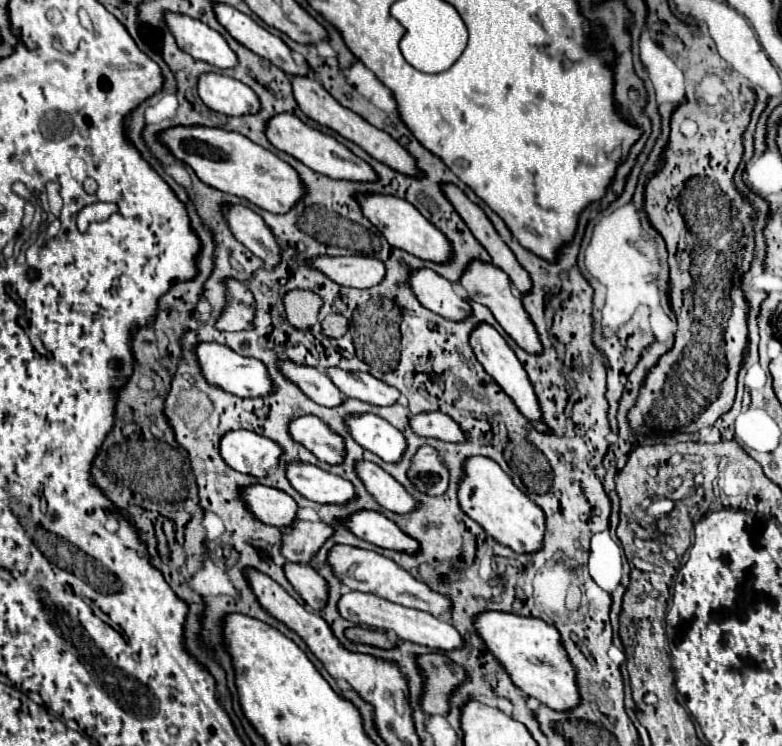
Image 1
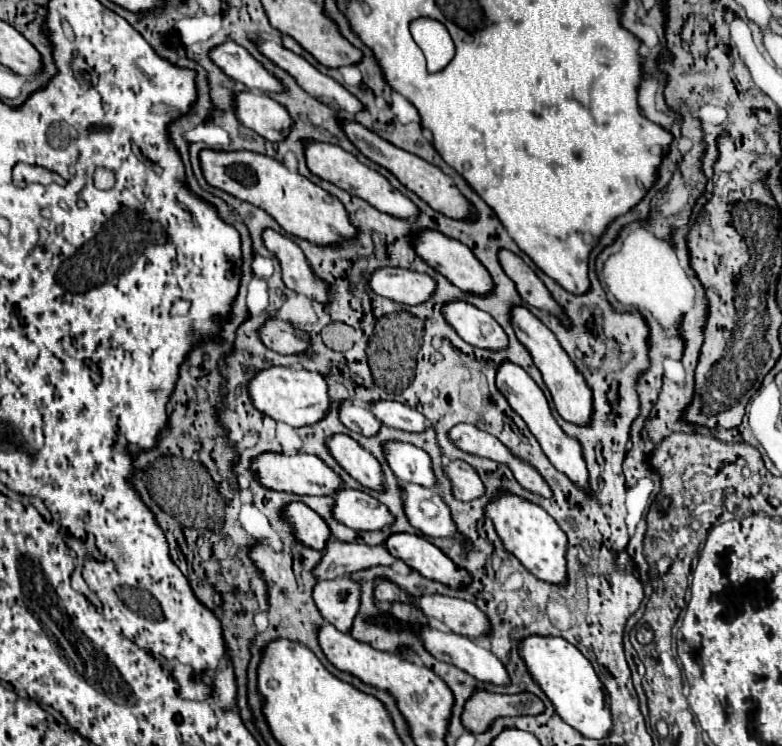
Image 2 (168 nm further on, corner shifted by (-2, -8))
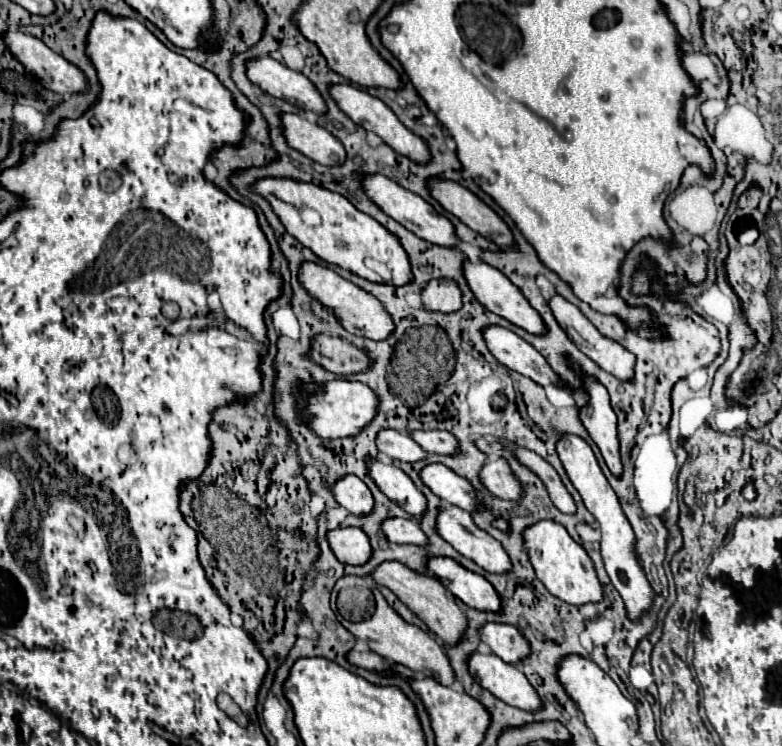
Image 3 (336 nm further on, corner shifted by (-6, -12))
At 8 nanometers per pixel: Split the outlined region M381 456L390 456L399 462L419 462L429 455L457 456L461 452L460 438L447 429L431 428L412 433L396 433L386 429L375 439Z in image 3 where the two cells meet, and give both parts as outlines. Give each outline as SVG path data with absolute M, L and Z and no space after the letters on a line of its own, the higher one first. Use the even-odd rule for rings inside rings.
M447 429L414 430L410 435L429 455L457 456L461 452L459 436Z
M386 429L375 439L381 456L390 456L399 462L419 462L425 460L429 454L423 450L410 433L396 433L396 430Z

